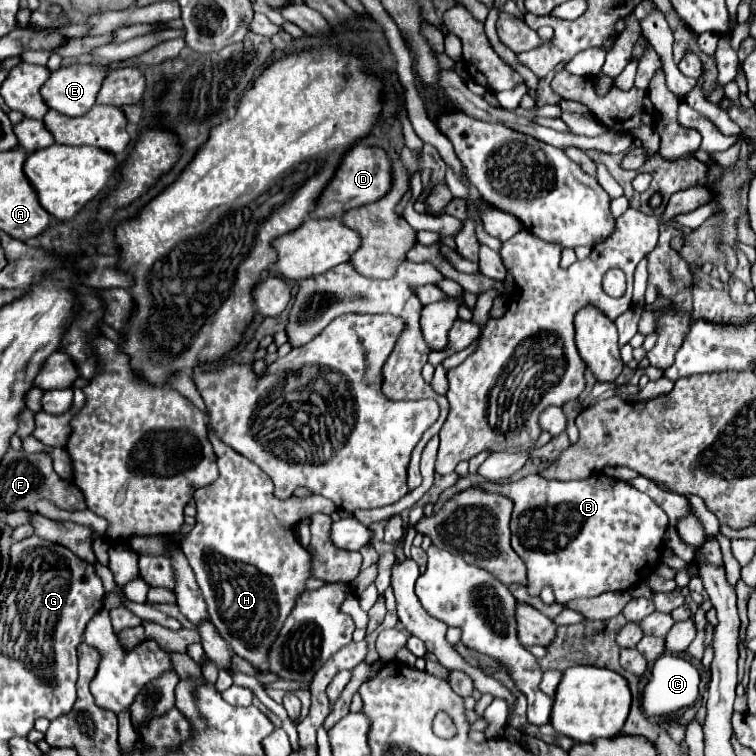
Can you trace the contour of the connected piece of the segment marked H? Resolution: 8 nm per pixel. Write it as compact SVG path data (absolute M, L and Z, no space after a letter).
M210 430L210 442L218 456L220 476L210 486L196 490L194 494L198 510L196 526L182 540L182 552L196 574L196 580L208 604L210 622L214 624L214 628L218 628L218 634L230 644L234 654L248 660L256 670L270 672L268 668L270 644L274 644L286 616L292 612L296 600L306 590L306 580L312 578L310 554L302 548L294 530L302 520L302 516L316 512L332 514L336 506L332 500L316 494L308 498L290 496L288 500L278 500L272 494L274 488L270 476L266 476L254 462L250 462L230 446L222 444L212 430Z

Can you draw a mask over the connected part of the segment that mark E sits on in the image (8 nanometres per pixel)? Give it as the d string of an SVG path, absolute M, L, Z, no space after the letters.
M72 64L52 72L40 92L46 98L46 104L60 114L82 116L94 106L96 94L106 76L108 66Z

